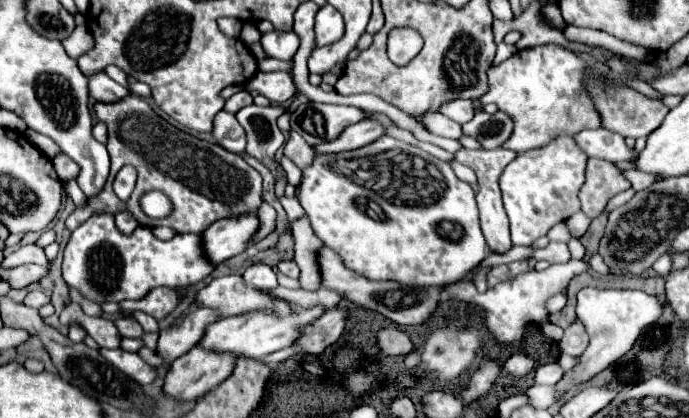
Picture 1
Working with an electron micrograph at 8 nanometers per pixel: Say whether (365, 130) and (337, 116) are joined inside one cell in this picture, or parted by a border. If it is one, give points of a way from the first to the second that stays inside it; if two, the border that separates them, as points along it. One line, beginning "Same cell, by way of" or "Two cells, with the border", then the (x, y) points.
Two cells, with the border (312, 147), (335, 140), (346, 127), (366, 118)

